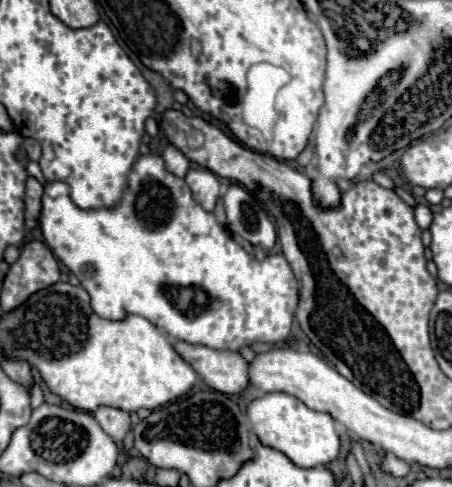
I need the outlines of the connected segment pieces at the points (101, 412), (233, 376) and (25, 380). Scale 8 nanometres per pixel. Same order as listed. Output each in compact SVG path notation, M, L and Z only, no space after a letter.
M99 407L95 411L95 419L101 425L101 429L115 441L121 443L123 437L129 433L131 429L131 421L129 421L129 413L121 411L121 409L113 409L113 407Z
M175 341L173 347L211 389L239 393L247 387L247 361L239 353L191 345L185 341Z
M3 359L1 361L1 369L13 379L13 381L17 381L19 385L23 385L23 387L27 387L27 389L31 389L33 387L33 375L31 375L31 367L25 363L25 361L7 361L7 359Z

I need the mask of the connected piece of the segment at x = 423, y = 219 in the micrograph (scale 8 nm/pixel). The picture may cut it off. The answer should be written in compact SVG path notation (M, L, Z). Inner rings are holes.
M417 205L417 207L415 207L415 221L417 221L417 225L419 225L421 229L429 229L429 225L431 225L431 221L433 221L431 209L429 209L427 205Z

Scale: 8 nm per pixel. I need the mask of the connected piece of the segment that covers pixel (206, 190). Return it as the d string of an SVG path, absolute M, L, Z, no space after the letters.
M189 169L187 177L185 177L187 185L191 187L191 193L195 197L195 201L205 209L205 211L213 211L215 203L219 199L219 179L207 171L207 169Z

